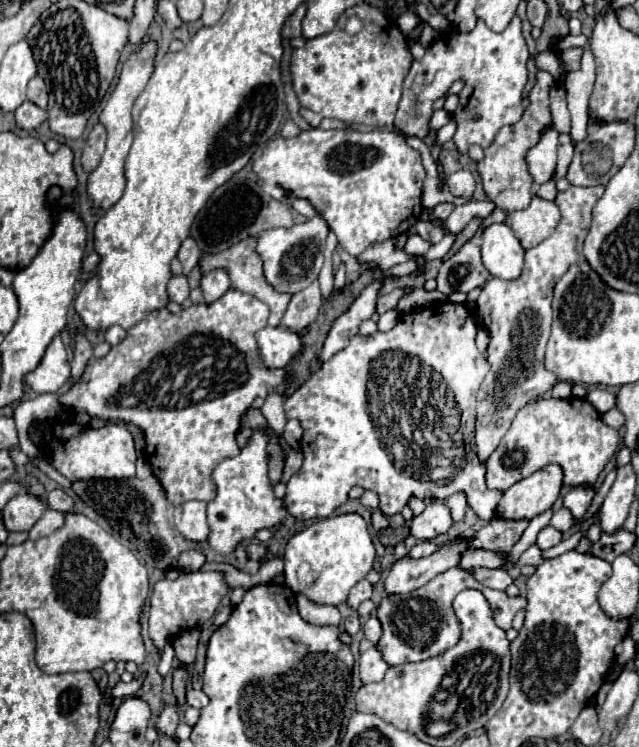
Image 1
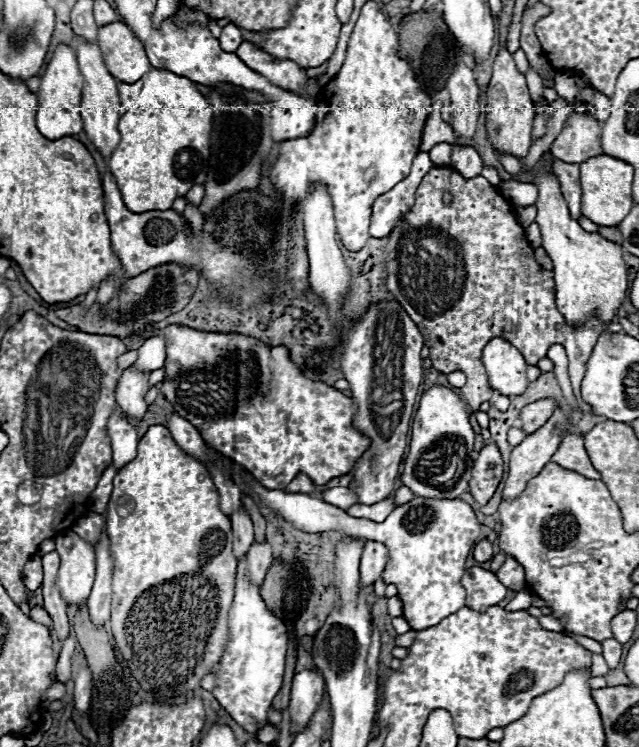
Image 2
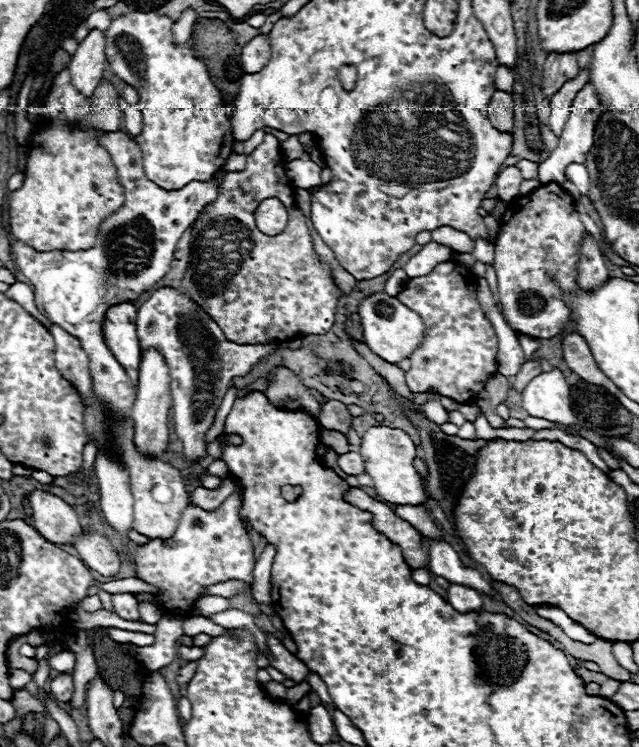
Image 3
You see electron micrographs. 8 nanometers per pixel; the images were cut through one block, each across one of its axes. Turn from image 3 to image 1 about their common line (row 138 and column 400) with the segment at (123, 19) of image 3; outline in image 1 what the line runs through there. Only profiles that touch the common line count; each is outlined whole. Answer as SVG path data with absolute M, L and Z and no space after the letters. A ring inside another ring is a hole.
M308 130L294 138L276 136L268 142L262 156L254 162L254 172L268 184L276 184L294 198L308 200L316 212L326 220L328 228L338 236L342 250L358 256L372 242L382 242L408 232L426 208L422 204L424 192L424 158L406 144L406 138L388 130Z

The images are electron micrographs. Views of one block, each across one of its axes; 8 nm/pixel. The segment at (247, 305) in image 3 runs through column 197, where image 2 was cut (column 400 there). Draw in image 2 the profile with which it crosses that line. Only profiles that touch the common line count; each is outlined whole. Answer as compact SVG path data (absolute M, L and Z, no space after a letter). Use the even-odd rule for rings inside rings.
M434 166L434 168L424 176L422 184L420 184L418 190L416 190L416 204L414 204L412 210L394 226L394 230L390 232L388 238L390 238L390 242L388 242L388 246L386 246L386 272L388 272L386 288L388 288L388 292L392 292L394 300L398 300L398 302L402 304L402 308L408 312L408 316L410 316L410 318L416 322L416 326L420 328L420 332L422 332L422 336L424 336L424 344L430 348L430 358L432 358L434 368L440 370L440 372L444 372L444 374L450 374L450 372L456 372L456 370L460 370L460 372L466 374L468 382L466 382L466 386L460 388L460 394L462 394L466 406L472 408L472 412L476 412L478 406L484 402L484 384L486 384L486 376L484 376L484 364L482 364L482 350L484 350L484 346L486 346L492 338L504 336L504 338L508 338L516 348L520 348L520 352L524 354L524 358L526 358L528 364L538 364L538 360L546 356L546 350L548 350L552 344L562 344L562 346L566 348L566 352L568 352L568 358L570 358L568 374L570 374L570 380L572 380L572 388L574 388L578 406L582 408L584 414L592 414L590 406L580 400L580 382L582 382L584 372L586 372L586 360L590 358L590 354L592 354L592 350L594 350L594 346L596 346L598 336L604 332L604 324L598 322L596 318L592 318L588 324L584 324L584 326L580 326L580 328L570 328L570 326L566 324L566 320L562 318L562 314L558 312L558 308L556 308L556 304L554 304L554 294L556 294L556 292L554 292L554 274L548 272L548 270L544 270L540 264L536 264L536 260L534 260L534 248L532 248L530 242L526 240L526 232L524 232L524 228L518 224L518 220L516 220L512 204L510 204L508 200L504 200L504 198L498 194L498 190L488 184L486 178L478 176L478 178L466 180L466 178L462 178L458 172L454 172L452 168L438 168L438 166ZM444 190L448 190L448 192L454 196L454 202L452 202L452 204L444 204L444 202L442 202Z

